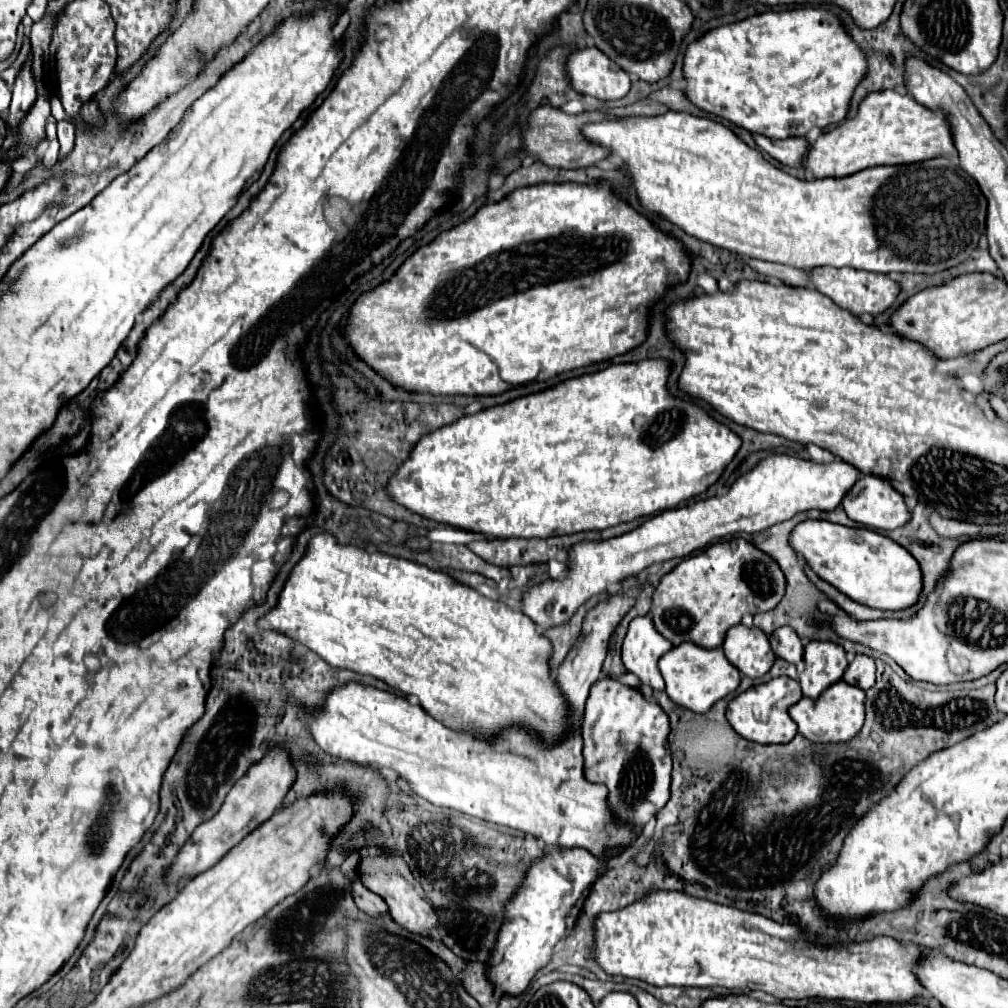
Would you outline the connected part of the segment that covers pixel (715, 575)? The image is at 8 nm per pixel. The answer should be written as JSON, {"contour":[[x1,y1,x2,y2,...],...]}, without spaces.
{"contour":[[734,537,730,543,714,543,690,555,666,573,652,595,650,617,656,631,672,641,672,645,690,641,704,649,716,649,722,645,726,631,738,625,744,613,752,613,748,599,756,599,756,613,764,613,780,603,784,589,786,579,776,561,770,561,770,557,752,543]]}

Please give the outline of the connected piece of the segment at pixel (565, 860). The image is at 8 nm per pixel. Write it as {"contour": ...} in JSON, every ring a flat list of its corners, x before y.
{"contour":[[546,847,546,851,542,853,542,857,538,857,528,869,526,875,522,879,522,883,518,885,516,893,508,899,508,903,504,905,504,919,502,925,498,929,498,939,496,945,492,949,490,961,486,965,486,975,490,979,490,983,500,989,502,995,510,995,510,997,518,997,520,993,524,993,530,985,530,981,534,979,536,971,540,971,542,967,546,967,552,959,554,947,556,943,564,937,566,931,566,919,572,915,574,905,580,901,580,897,584,897,584,893,588,891,588,887,602,875,602,869,608,865,608,861,616,857,614,853,610,853,608,857,596,857,590,851,584,851,580,847]]}

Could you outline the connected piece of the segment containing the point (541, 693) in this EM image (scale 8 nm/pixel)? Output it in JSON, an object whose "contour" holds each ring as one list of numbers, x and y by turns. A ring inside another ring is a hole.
{"contour":[[320,531,310,539,310,543,306,547,306,553,296,563,296,567,290,571,290,575,288,575,288,579,286,579,280,595,278,595,276,605,264,617,260,617,256,625,258,625,258,629,276,631,280,635,290,637,292,641,296,641,296,643,308,647,310,651,314,651,320,659,324,659,332,667,346,667,346,669,352,669,352,671,358,671,358,673,372,675,376,679,382,679,390,687,402,691,404,695,418,697,418,703,424,707,424,711,428,711,436,719,442,719,442,723,450,723,450,727,466,727,466,729,470,729,470,731,474,731,482,737,492,737,504,727,524,725,528,729,534,729,546,743,556,743,566,733,566,719,568,719,568,711,564,711,566,701,560,697,560,691,558,691,554,679,550,677,550,667,548,667,550,641,536,631,534,623,524,613,514,611,500,601,482,597,472,587,456,583,446,573,432,571,432,569,428,569,428,567,424,567,416,561,386,555,386,553,380,553,380,551,368,553,362,547,340,543,328,531]]}

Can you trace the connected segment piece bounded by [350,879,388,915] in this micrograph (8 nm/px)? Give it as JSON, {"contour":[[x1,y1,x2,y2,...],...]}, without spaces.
{"contour":[[358,879,352,883,350,889,352,889,352,899,354,899,354,903,356,903,362,911,366,911,366,913,370,913,370,915,380,915,380,913,386,913,386,911,388,911,386,903,384,903,376,893,368,891]]}

